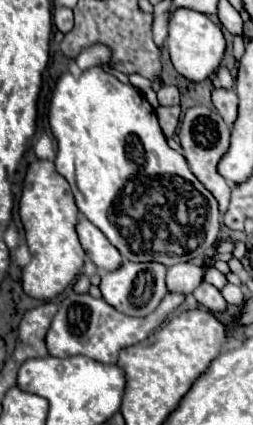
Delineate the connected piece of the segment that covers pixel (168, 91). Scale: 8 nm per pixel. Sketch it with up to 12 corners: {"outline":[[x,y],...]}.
{"outline":[[164,85],[158,95],[160,105],[178,105],[180,93],[174,85]]}

